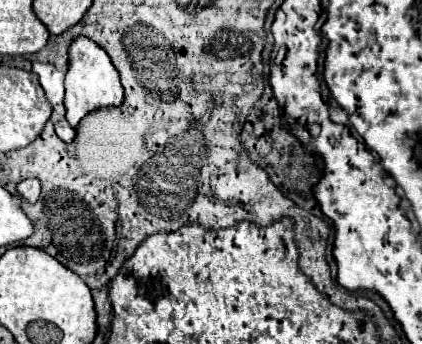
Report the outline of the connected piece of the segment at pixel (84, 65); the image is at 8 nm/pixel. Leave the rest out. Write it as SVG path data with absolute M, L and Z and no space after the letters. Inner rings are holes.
M77 37L77 41L73 41L69 49L69 71L65 75L65 107L69 125L77 129L79 121L85 115L103 107L119 107L121 103L123 103L123 85L109 55L101 51L101 47L91 39Z

